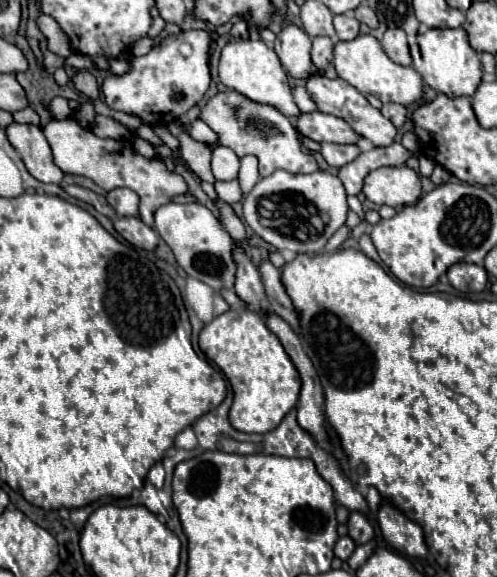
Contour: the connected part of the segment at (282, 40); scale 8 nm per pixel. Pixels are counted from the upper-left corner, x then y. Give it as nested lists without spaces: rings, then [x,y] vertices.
[[[286,25],[274,41],[274,51],[280,57],[282,67],[296,79],[308,79],[314,75],[310,43],[310,35],[306,35],[298,25]]]

